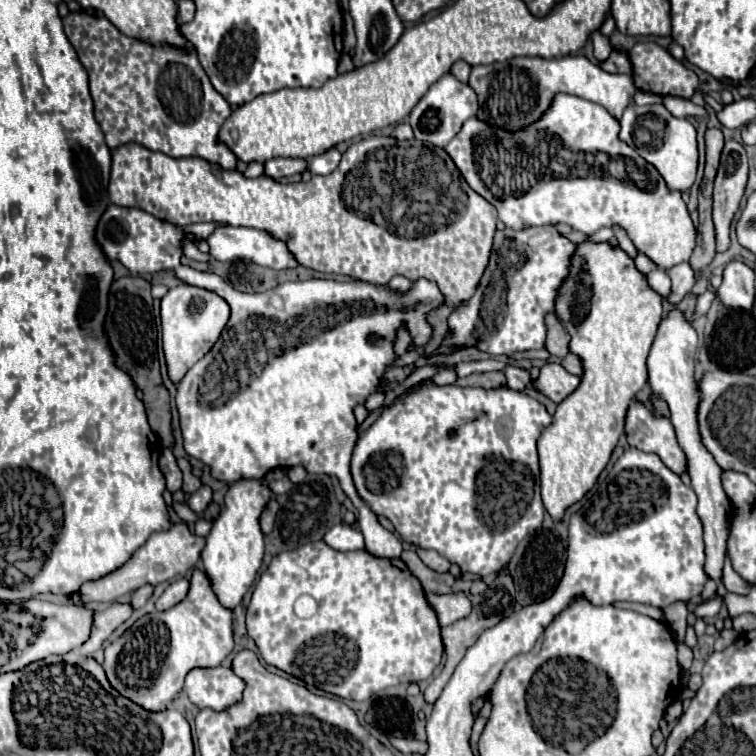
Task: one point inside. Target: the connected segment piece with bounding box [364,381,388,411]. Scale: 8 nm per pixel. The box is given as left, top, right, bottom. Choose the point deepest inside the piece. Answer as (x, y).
(374, 401)

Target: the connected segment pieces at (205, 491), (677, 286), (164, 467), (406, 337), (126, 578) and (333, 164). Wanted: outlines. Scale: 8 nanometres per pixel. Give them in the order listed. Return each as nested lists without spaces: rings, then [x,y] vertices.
[[[202,485],[196,493],[192,493],[192,495],[188,497],[188,507],[190,507],[196,515],[200,515],[210,501],[212,501],[212,489],[206,487],[206,485]]]
[[[682,263],[682,265],[674,265],[674,269],[668,269],[666,273],[672,279],[672,295],[668,297],[668,301],[678,303],[694,287],[692,267],[688,263]]]
[[[170,449],[162,451],[162,455],[158,459],[158,465],[160,465],[160,471],[166,479],[166,489],[168,491],[178,491],[182,487],[182,473],[180,473],[180,469],[176,465],[176,459],[174,459]]]
[[[401,327],[396,333],[394,342],[395,353],[398,356],[406,352],[407,346],[410,342],[410,335],[406,327]]]
[[[174,523],[168,531],[158,531],[152,533],[150,539],[134,553],[134,557],[130,557],[130,561],[126,561],[126,565],[118,567],[114,573],[108,573],[106,577],[100,577],[98,581],[86,581],[82,583],[82,589],[78,589],[78,597],[82,603],[92,603],[92,601],[102,601],[102,603],[110,603],[116,601],[128,593],[134,593],[138,587],[152,583],[158,585],[162,581],[172,579],[178,573],[186,573],[190,571],[198,557],[200,551],[204,549],[206,539],[192,535],[186,527],[186,523]]]
[[[330,149],[330,153],[320,153],[318,157],[312,157],[308,163],[310,163],[310,173],[328,175],[338,167],[340,151],[338,149]]]

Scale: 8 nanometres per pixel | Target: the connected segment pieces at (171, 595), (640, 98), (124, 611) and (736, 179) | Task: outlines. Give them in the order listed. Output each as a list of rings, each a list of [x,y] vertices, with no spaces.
[[[180,579],[180,581],[174,581],[172,585],[168,585],[168,589],[158,597],[156,601],[156,609],[158,611],[166,611],[170,607],[174,607],[176,603],[180,603],[188,593],[188,581],[186,579]]]
[[[636,91],[634,95],[634,103],[636,105],[652,105],[652,103],[662,103],[662,97],[660,95],[654,95],[654,93],[646,93],[646,91]]]
[[[112,603],[108,605],[104,611],[98,611],[94,615],[94,625],[92,625],[92,635],[90,639],[82,645],[82,653],[90,655],[96,649],[100,649],[108,637],[112,635],[112,631],[122,625],[130,615],[134,613],[134,607],[130,603]]]
[[[726,141],[718,175],[714,181],[714,205],[712,205],[718,253],[724,253],[730,247],[730,225],[736,211],[740,209],[746,181],[748,181],[746,151],[740,143]]]

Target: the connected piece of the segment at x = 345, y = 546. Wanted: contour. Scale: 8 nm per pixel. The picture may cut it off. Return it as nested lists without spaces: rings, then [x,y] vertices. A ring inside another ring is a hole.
[[[334,525],[326,533],[326,543],[336,549],[336,551],[354,551],[354,549],[364,549],[364,539],[360,529],[350,527],[350,525]]]

